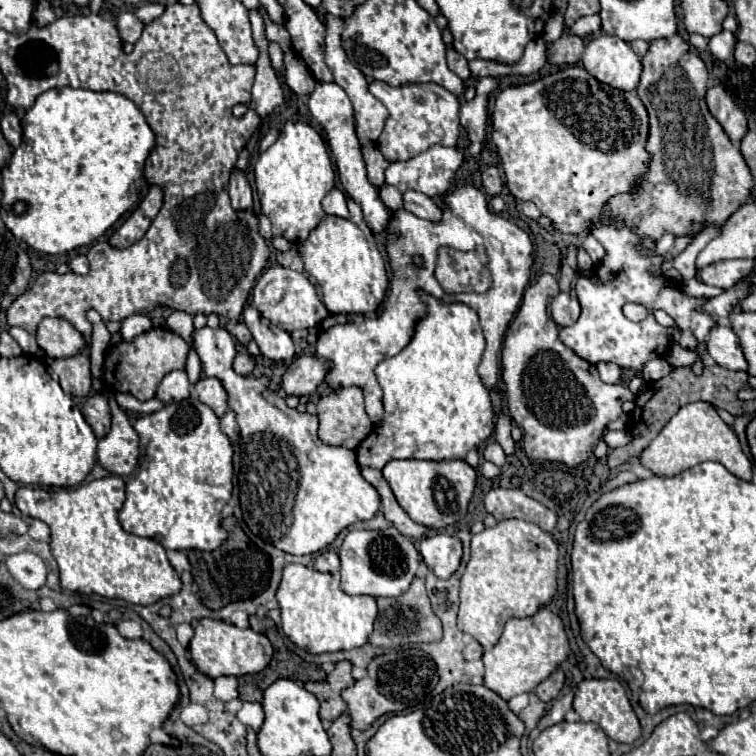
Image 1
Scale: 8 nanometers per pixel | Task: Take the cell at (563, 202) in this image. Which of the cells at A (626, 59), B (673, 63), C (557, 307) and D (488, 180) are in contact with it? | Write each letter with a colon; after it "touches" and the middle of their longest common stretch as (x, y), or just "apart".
A: touches (603, 82)
B: touches (647, 151)
C: apart
D: touches (503, 176)

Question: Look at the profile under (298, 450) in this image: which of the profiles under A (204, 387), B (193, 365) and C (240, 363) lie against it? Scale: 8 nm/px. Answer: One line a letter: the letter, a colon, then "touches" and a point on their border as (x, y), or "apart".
A: touches (223, 387)
B: touches (199, 360)
C: touches (233, 368)

